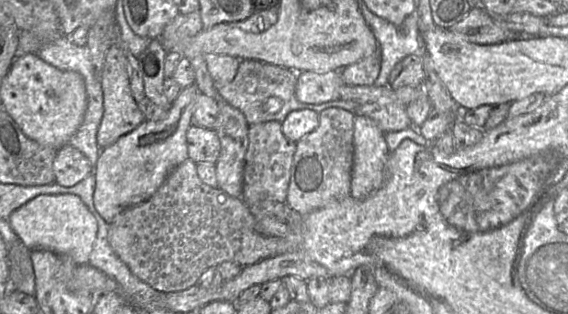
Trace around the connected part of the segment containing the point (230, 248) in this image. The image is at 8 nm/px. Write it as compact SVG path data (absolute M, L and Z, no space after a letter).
M190 158L176 166L149 199L124 209L108 226L107 238L113 252L134 276L160 293L185 290L195 285L207 268L226 261L250 266L300 248L292 247L284 238L260 234L256 220L242 198L231 197L219 187L203 183L197 174L196 163Z

